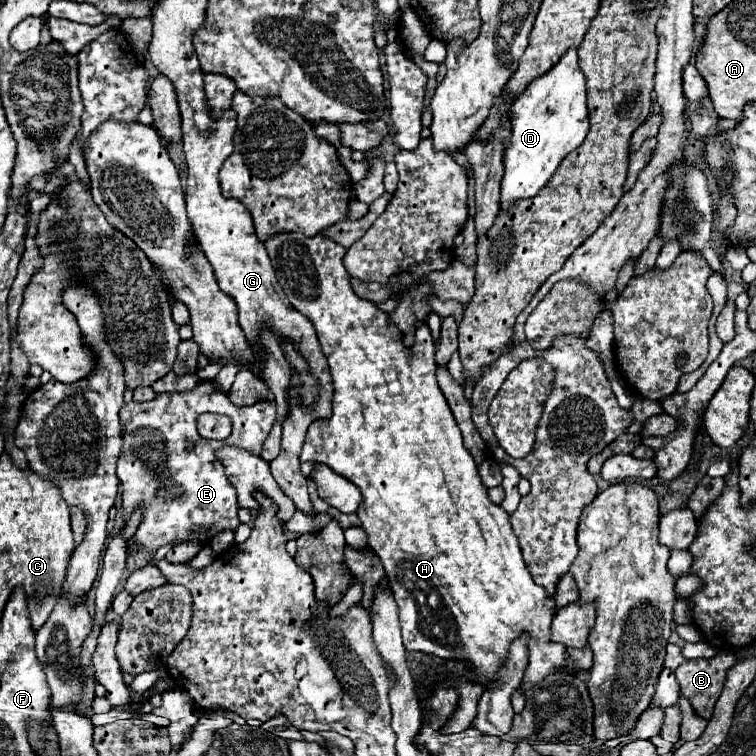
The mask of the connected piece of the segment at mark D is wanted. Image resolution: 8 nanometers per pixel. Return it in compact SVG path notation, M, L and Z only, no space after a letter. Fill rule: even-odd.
M570 48L554 68L550 68L546 74L536 78L524 90L524 94L518 96L518 100L514 100L508 112L508 124L510 124L510 140L504 142L504 154L502 154L504 174L500 182L500 210L504 212L508 208L514 208L516 202L520 202L522 198L534 198L540 192L540 188L550 180L550 176L556 172L562 158L570 154L574 148L578 148L588 134L590 124L588 124L588 108L586 108L586 80L578 66L576 48Z

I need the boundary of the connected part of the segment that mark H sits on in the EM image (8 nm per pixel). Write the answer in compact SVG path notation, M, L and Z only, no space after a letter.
M276 232L272 236L268 236L268 240L264 242L266 246L266 252L272 260L272 266L278 274L278 282L282 286L282 290L286 292L288 300L292 302L292 306L302 312L316 328L318 332L318 340L320 340L320 346L324 350L324 356L328 360L328 368L330 368L330 374L332 374L332 384L334 384L334 396L332 396L332 416L322 420L322 422L312 422L310 428L308 428L308 434L306 434L306 440L304 440L304 446L302 446L302 454L300 454L300 460L306 462L306 460L312 460L312 462L320 462L320 464L326 464L330 466L336 474L348 478L352 484L356 484L364 496L360 508L356 510L360 522L362 522L362 528L364 532L368 534L368 546L372 546L372 550L380 556L382 564L384 564L384 570L386 570L386 576L388 576L388 584L394 592L394 600L398 604L398 614L400 614L400 626L402 626L402 640L404 640L404 648L406 650L422 650L422 652L428 652L428 654L436 654L440 658L454 658L454 660L468 660L474 668L476 668L476 682L482 684L484 688L488 688L488 684L494 680L496 676L496 670L498 666L504 662L504 656L508 656L508 646L510 642L522 634L522 632L528 632L530 634L530 642L528 642L528 652L530 652L530 664L526 668L526 674L524 674L524 682L522 682L522 690L526 688L532 688L534 684L538 684L544 676L552 674L556 668L560 668L566 660L566 648L562 644L556 644L550 640L550 622L552 622L552 616L556 612L554 608L554 600L550 600L546 596L546 590L542 586L538 586L524 560L522 560L522 552L520 552L520 544L518 544L518 538L510 526L510 520L508 520L508 512L490 502L488 496L484 494L486 492L486 486L480 482L480 476L478 476L478 468L476 468L476 462L474 458L470 456L470 452L464 448L462 444L462 434L458 430L458 424L450 412L450 406L444 398L444 394L440 392L438 388L438 382L436 382L436 376L434 376L434 370L436 370L436 362L434 362L434 340L432 340L432 334L430 334L430 328L426 322L420 322L416 332L414 332L414 344L408 348L404 344L404 336L402 332L388 320L388 314L384 310L380 310L374 302L370 300L362 300L356 296L356 292L352 290L352 284L350 284L350 276L346 272L346 268L342 266L342 258L346 254L346 248L330 238L326 238L324 234L316 234L312 238L306 238L302 232Z

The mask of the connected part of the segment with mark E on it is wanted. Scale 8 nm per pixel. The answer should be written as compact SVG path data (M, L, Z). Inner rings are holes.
M200 380L190 392L164 392L150 402L128 402L120 410L120 420L124 424L124 446L118 458L122 518L128 522L134 512L142 512L142 520L130 538L140 550L152 554L160 546L178 542L208 546L218 532L240 526L236 492L226 482L224 466L216 460L216 452L222 446L238 446L260 456L264 440L276 422L274 400L234 406L228 394L216 388L214 380ZM204 412L224 414L232 420L232 432L226 440L206 440L198 434L196 420ZM188 444L194 448L188 450Z

